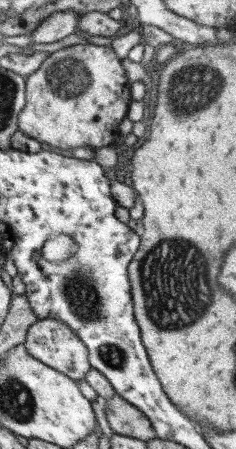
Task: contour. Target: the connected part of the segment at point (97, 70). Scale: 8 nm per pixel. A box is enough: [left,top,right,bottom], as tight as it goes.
[17,43,131,150]

